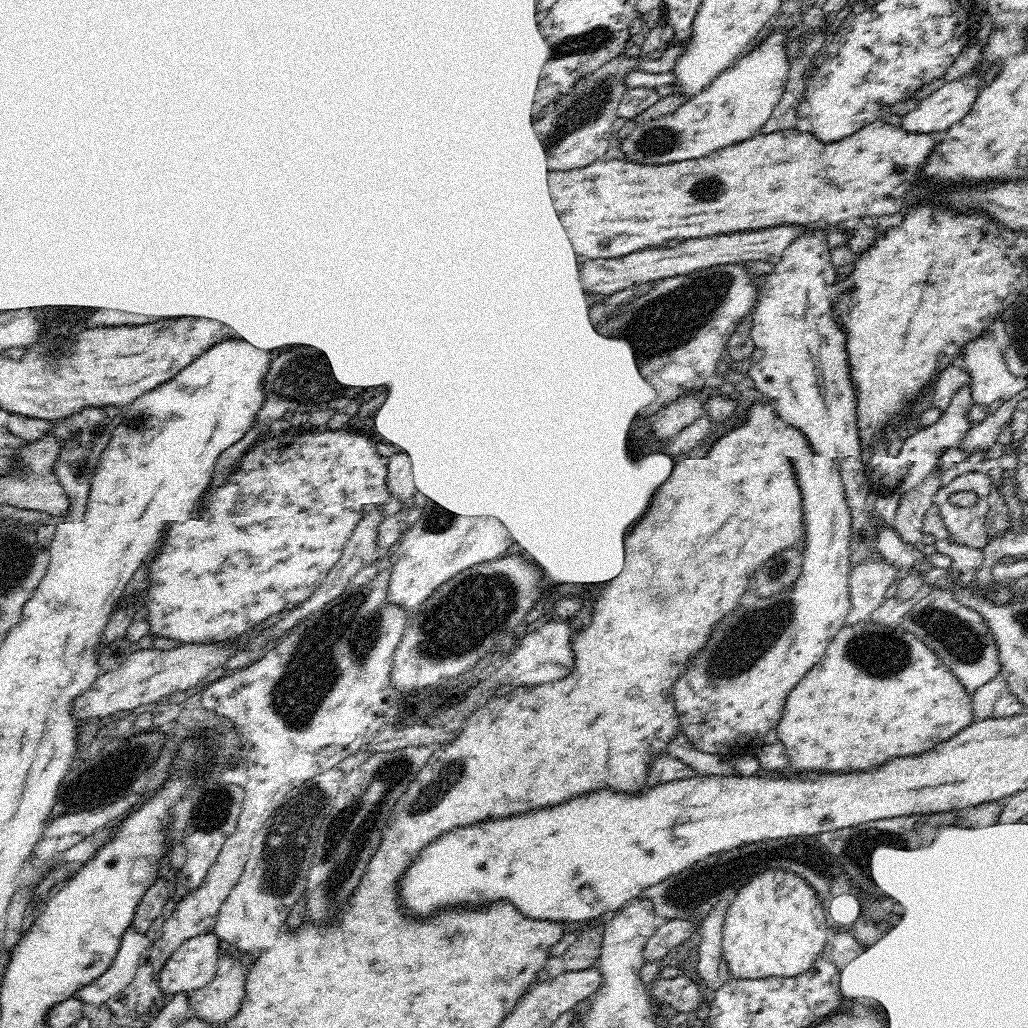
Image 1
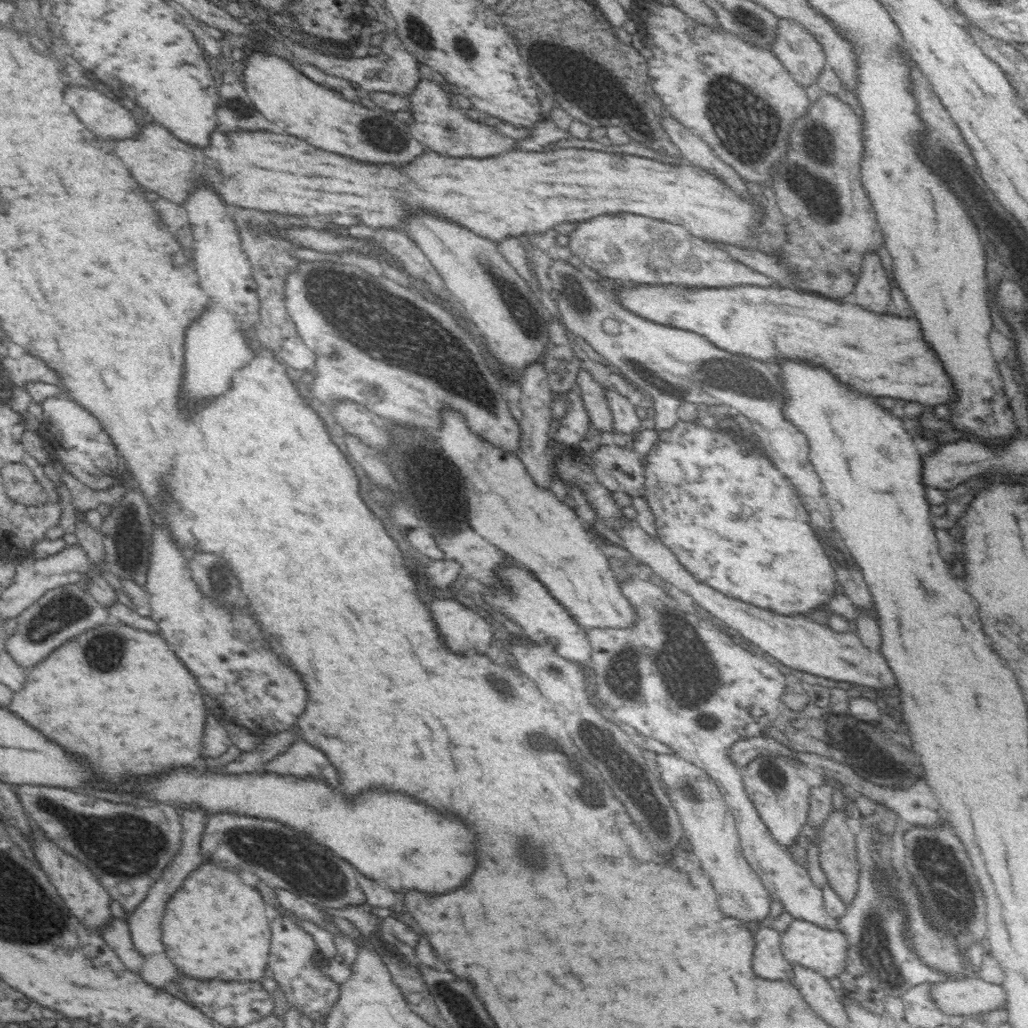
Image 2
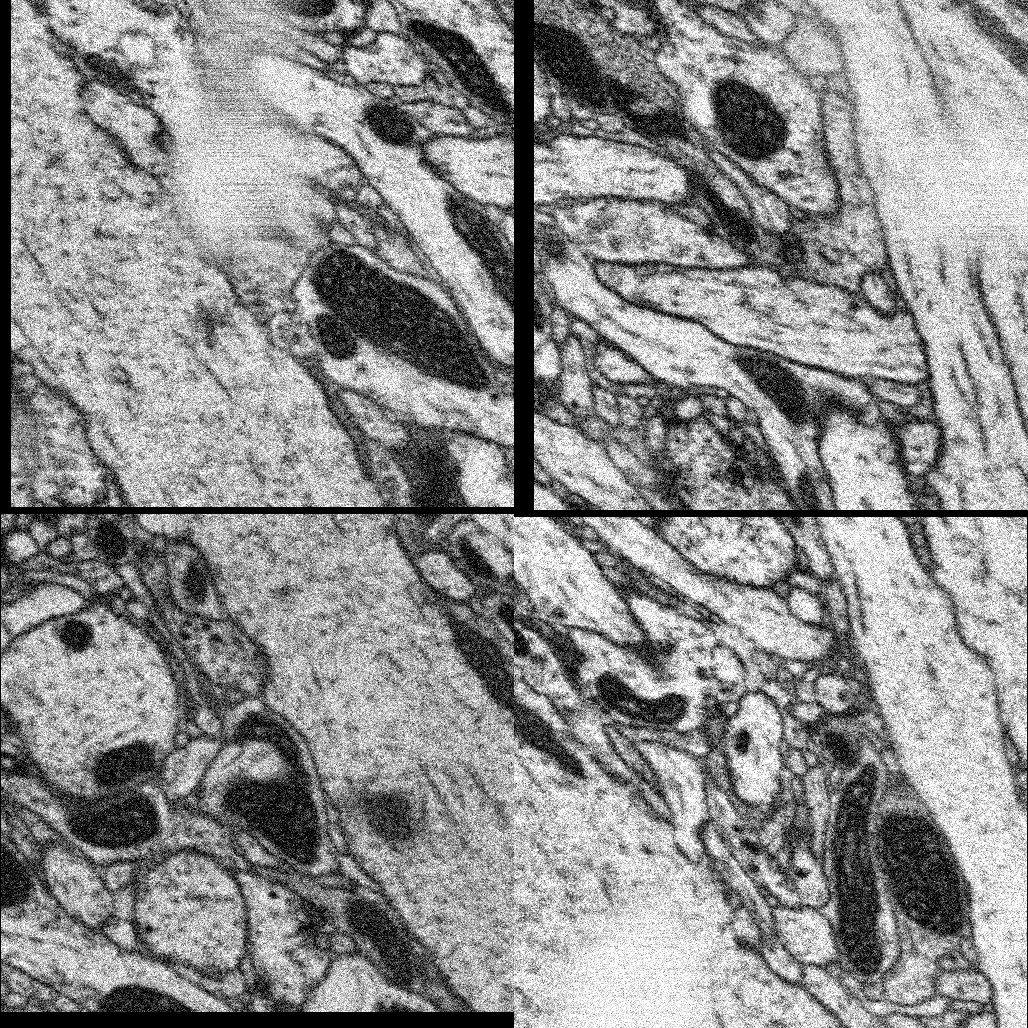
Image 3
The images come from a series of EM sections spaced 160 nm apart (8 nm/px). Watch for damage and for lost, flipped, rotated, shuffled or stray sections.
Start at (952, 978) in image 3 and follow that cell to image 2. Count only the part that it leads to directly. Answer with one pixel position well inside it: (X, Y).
(956, 997)

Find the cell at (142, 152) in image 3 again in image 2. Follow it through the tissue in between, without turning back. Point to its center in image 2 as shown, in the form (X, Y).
(109, 120)

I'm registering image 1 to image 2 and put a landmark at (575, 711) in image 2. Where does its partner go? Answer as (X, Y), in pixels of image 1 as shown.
(439, 712)

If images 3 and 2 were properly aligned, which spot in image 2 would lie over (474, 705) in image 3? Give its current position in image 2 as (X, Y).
(473, 721)

